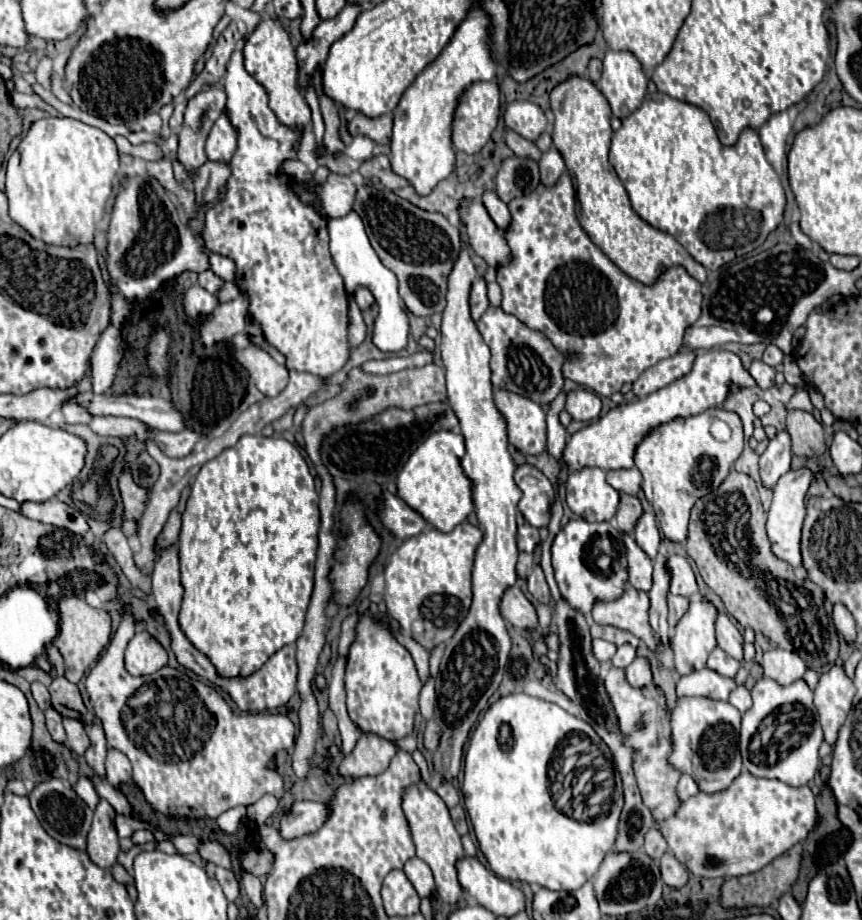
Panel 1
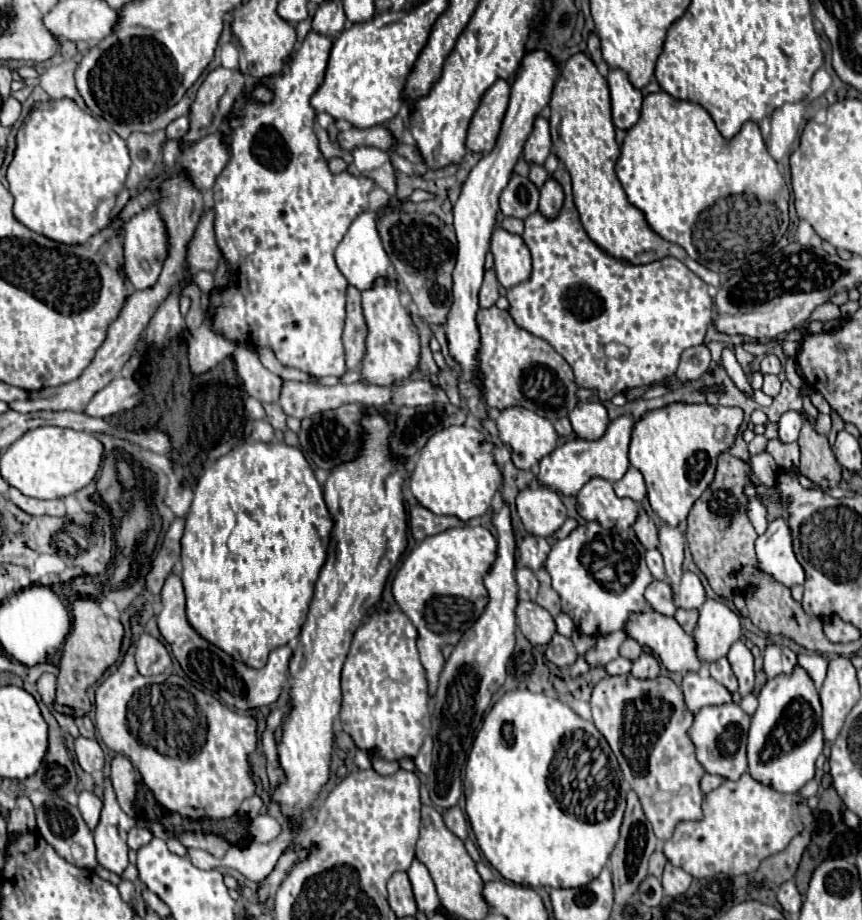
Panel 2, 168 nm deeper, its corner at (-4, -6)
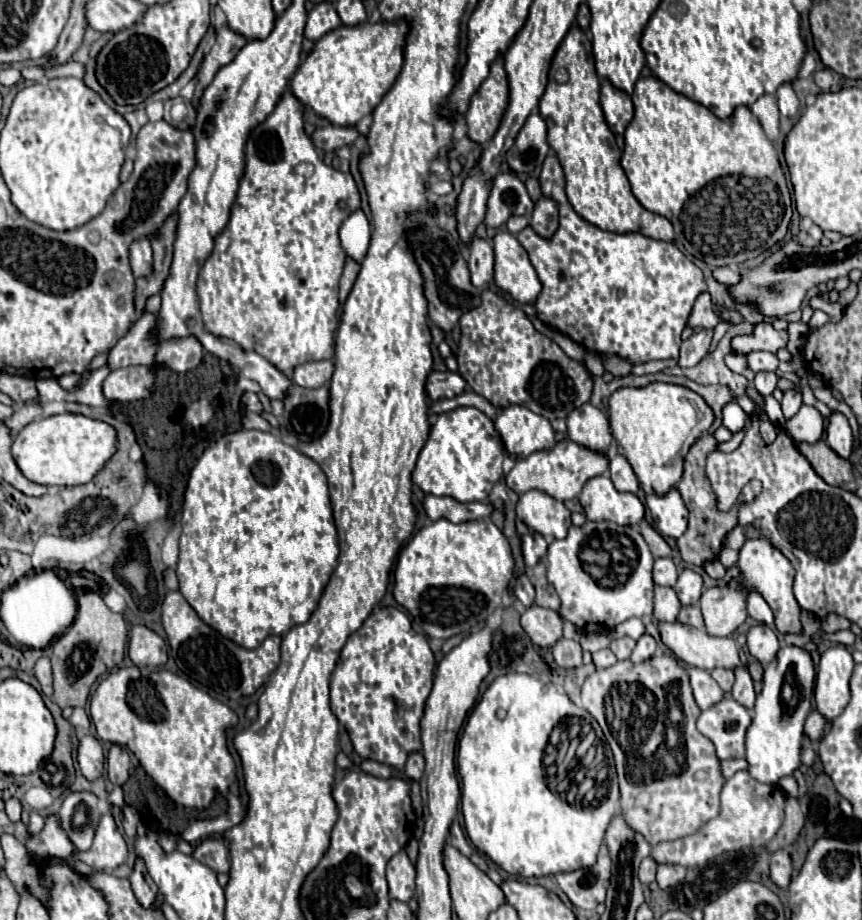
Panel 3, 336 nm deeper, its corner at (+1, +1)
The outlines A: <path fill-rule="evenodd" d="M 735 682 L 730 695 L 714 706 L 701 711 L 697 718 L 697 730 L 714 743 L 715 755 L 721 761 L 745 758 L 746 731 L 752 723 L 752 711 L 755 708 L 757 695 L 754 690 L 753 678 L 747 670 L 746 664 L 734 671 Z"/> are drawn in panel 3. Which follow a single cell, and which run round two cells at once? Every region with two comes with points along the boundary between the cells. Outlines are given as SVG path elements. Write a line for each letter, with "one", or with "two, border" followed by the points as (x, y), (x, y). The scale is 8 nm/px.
A: two, border (729, 696), (744, 705), (751, 712)

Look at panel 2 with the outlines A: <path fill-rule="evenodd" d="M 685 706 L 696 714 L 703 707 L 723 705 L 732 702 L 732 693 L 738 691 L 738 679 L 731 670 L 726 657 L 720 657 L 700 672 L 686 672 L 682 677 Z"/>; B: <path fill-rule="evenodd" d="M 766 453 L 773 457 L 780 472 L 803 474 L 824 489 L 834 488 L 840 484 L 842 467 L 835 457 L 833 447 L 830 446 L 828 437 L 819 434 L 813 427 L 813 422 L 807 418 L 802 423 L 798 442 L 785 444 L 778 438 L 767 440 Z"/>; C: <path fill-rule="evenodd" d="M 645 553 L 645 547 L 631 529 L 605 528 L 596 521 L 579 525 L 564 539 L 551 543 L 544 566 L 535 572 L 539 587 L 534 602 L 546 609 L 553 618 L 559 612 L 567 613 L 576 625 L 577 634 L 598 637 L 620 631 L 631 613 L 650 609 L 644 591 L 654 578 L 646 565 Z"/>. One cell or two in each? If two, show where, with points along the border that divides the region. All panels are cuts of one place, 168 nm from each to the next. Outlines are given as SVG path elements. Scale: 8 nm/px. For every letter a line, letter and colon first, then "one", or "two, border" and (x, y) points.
A: two, border (705, 670), (719, 682), (731, 694)
B: two, border (798, 442), (799, 463), (797, 472)
C: two, border (544, 565), (544, 569), (551, 579), (552, 588), (558, 595), (562, 611)

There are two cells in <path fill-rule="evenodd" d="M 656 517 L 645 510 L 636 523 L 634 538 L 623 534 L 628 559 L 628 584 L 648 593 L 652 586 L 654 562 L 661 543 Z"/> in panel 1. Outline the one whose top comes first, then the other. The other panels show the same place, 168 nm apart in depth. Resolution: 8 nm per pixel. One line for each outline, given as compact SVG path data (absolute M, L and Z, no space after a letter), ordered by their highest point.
M645 510L643 516L639 518L636 523L634 531L634 540L637 545L644 551L645 555L649 557L649 560L656 559L656 555L659 552L659 543L661 543L660 527L656 517L651 512Z
M623 534L628 559L628 584L638 591L648 593L652 586L654 562L649 560L634 538Z

